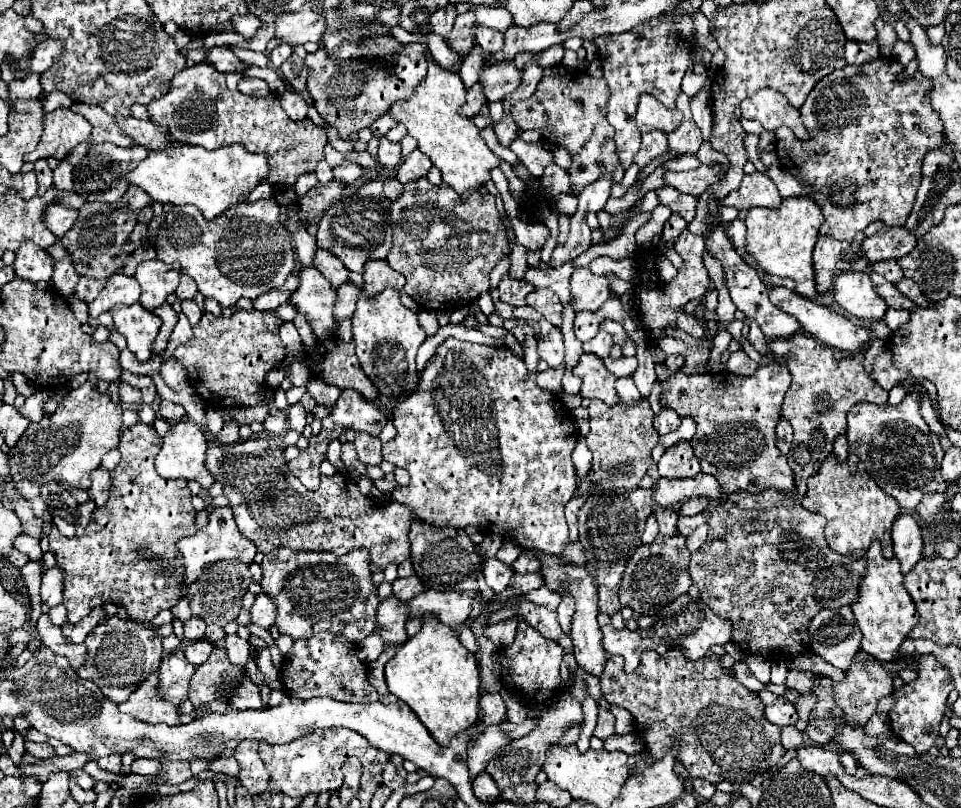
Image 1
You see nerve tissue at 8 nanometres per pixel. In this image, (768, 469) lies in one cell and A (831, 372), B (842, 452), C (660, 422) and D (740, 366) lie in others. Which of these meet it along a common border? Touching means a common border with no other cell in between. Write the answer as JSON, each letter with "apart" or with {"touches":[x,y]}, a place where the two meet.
{"A":{"touches":[787,390]},"B":"apart","C":{"touches":[674,410]},"D":{"touches":[742,376]}}

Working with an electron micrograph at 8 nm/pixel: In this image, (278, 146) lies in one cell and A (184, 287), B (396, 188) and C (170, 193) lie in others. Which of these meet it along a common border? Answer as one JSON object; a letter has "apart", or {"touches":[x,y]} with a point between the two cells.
{"A":"apart","B":"apart","C":{"touches":[233,144]}}

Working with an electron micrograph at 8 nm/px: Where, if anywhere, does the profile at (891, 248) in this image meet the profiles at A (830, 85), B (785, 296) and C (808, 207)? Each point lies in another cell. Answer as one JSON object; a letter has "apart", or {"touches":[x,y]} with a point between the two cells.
{"A":{"touches":[896,225]},"B":"apart","C":"apart"}

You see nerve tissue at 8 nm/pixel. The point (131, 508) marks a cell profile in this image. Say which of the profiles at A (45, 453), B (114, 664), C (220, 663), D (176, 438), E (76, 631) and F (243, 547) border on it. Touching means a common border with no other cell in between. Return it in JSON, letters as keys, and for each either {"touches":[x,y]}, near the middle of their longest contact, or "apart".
{"A":{"touches":[119,438]},"B":{"touches":[139,622]},"C":"apart","D":{"touches":[158,471]},"E":{"touches":[80,620]},"F":{"touches":[180,555]}}

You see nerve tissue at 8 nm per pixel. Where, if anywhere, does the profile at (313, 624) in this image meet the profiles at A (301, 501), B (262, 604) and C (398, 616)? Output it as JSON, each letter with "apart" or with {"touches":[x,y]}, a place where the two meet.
{"A":{"touches":[324,550]},"B":{"touches":[274,604]},"C":{"touches":[374,615]}}

